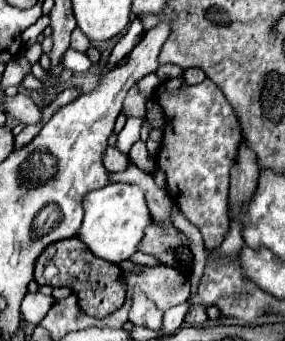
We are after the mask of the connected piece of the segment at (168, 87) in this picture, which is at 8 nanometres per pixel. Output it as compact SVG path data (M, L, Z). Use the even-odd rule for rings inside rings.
M183 78L165 80L155 92L155 100L161 104L161 108L165 112L163 144L161 144L161 150L157 156L157 166L161 170L165 170L165 174L167 174L167 184L169 184L167 190L169 190L171 198L177 202L177 206L187 216L187 220L199 228L199 232L203 234L205 248L213 250L225 240L227 228L229 228L229 214L227 214L229 170L235 164L235 156L237 156L239 142L241 142L239 120L235 116L235 110L223 96L223 92L209 78L205 78L201 84L195 84L195 86L189 86L187 82L183 82Z

